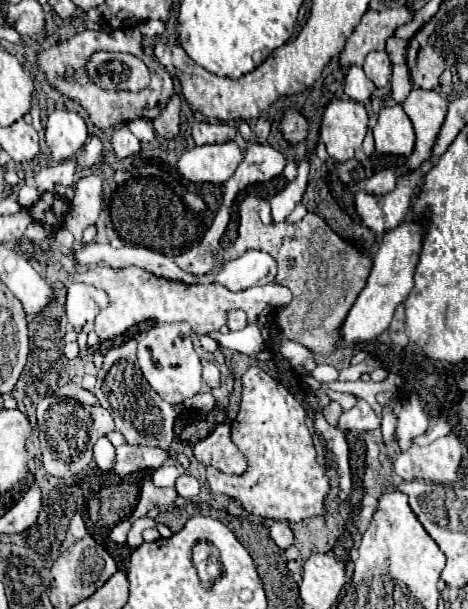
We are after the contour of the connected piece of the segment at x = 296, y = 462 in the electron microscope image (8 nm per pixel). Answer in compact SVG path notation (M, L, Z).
M250 367L242 375L242 403L232 425L232 441L246 457L248 469L242 475L228 475L208 467L206 479L210 491L232 497L248 513L264 519L298 523L322 515L326 495L330 493L330 479L326 469L316 461L316 449L306 419L306 409L284 385L260 367Z

